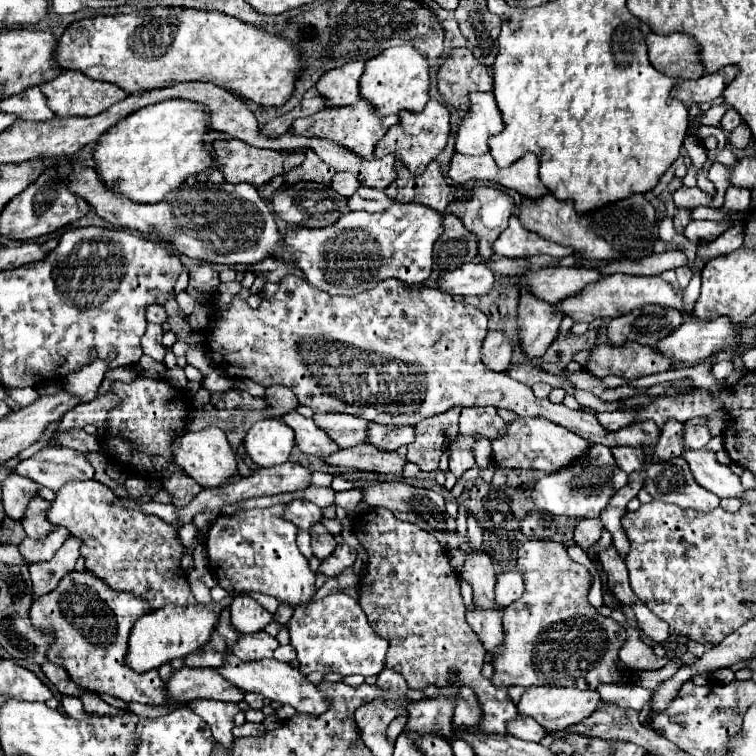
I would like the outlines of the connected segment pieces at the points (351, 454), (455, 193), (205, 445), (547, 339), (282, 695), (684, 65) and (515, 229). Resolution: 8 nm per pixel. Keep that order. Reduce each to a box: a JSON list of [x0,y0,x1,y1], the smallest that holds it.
[[323,442,407,476],[385,160,467,212],[173,426,237,488],[517,292,563,360],[217,654,329,714],[645,34,703,80],[493,216,575,258]]

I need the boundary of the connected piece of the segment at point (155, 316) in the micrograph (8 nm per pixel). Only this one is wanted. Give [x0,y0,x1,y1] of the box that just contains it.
[147,306,167,324]

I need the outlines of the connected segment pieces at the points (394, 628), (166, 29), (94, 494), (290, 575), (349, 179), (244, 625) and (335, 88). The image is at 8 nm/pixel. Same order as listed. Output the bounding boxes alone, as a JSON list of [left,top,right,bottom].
[[353,508,517,734],[55,8,301,108],[47,482,197,610],[209,504,317,608],[329,172,359,198],[231,594,273,634],[315,60,365,108]]

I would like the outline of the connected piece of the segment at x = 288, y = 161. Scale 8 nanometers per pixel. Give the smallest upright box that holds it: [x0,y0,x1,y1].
[213,140,303,188]

